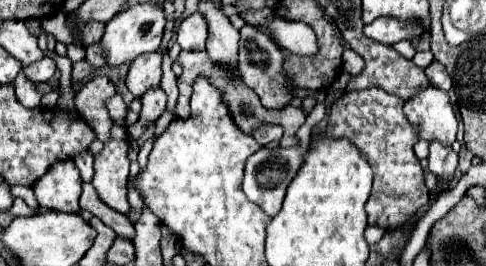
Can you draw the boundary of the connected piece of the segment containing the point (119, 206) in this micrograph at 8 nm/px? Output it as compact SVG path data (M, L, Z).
M114 125L110 141L106 141L102 153L94 157L96 175L92 179L92 185L96 187L100 199L108 207L124 215L130 213L130 203L126 197L130 161L126 151L128 151L128 135L122 127Z

